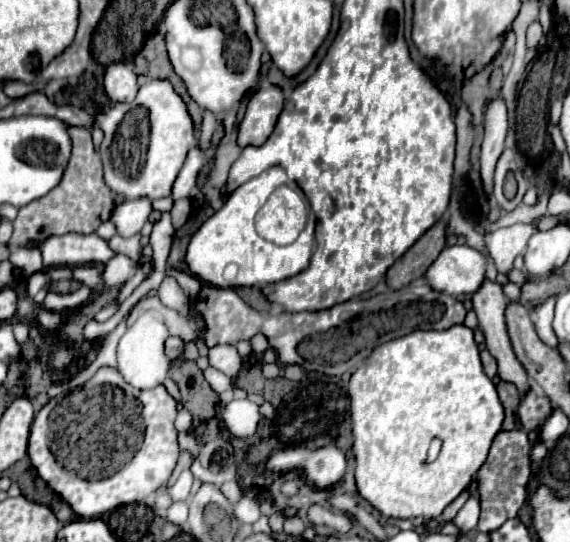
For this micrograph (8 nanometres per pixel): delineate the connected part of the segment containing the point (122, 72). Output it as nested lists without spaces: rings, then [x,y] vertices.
[[[114,62],[106,66],[104,88],[112,102],[132,102],[138,94],[136,74],[130,62]]]

